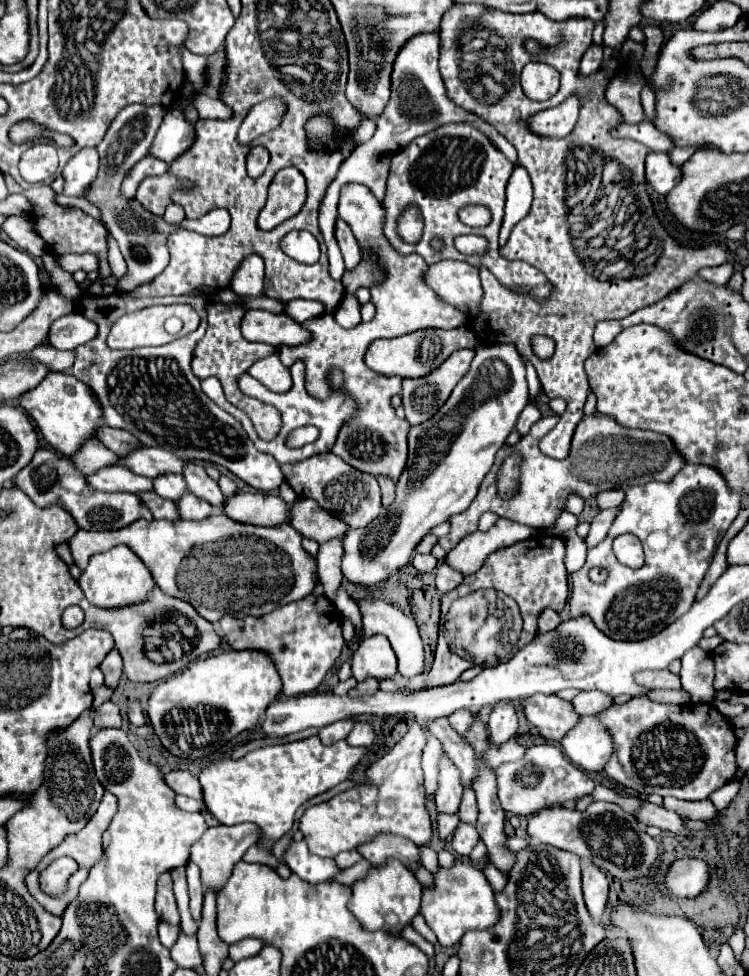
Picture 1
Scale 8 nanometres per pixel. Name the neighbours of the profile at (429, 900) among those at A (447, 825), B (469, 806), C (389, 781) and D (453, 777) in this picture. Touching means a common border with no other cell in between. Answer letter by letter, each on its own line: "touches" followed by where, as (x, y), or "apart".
A: apart
B: apart
C: apart
D: apart

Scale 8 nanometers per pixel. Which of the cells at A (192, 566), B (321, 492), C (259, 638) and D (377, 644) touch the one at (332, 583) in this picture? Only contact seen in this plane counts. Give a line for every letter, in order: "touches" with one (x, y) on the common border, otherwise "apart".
A: touches (316, 569)
B: apart
C: touches (327, 597)
D: apart

